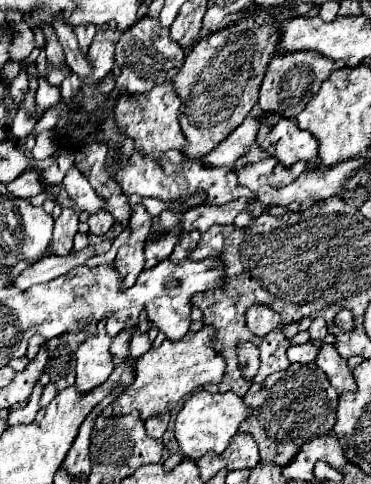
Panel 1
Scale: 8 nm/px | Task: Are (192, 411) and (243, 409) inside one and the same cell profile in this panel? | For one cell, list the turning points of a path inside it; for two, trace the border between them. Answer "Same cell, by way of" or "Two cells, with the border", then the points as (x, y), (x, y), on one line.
Same cell, by way of (195, 414), (218, 410)

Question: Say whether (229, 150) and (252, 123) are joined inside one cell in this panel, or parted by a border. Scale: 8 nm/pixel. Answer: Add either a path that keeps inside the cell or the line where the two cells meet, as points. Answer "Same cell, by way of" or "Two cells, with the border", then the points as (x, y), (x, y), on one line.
Same cell, by way of (244, 139)

